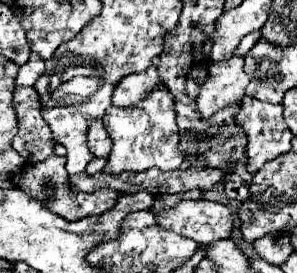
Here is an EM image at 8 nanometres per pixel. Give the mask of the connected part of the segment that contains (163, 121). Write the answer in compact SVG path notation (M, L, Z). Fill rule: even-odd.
M156 86L142 102L128 108L108 108L102 118L106 132L110 134L114 146L108 156L108 164L104 172L120 174L124 170L130 172L146 172L148 168L160 170L176 170L184 156L178 152L178 126L176 126L176 108L174 98L166 86Z

